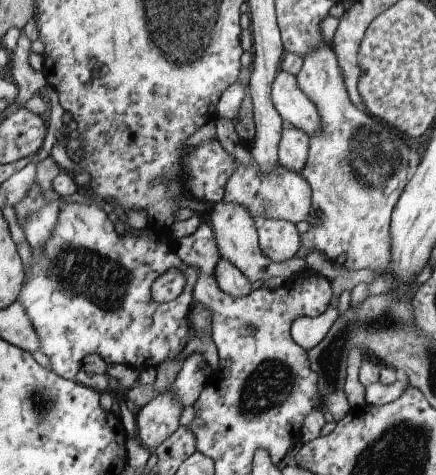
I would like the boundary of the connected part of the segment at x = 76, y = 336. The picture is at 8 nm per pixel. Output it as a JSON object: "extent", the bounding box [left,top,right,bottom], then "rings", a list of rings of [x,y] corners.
{"extent":[19,193,193,380],"rings":[[[81,193],[81,195],[68,199],[62,211],[58,213],[58,222],[56,222],[56,228],[54,228],[54,232],[52,232],[52,238],[46,242],[44,250],[32,252],[32,264],[30,264],[30,268],[26,268],[26,272],[24,273],[24,284],[22,285],[19,298],[21,305],[24,306],[33,324],[34,330],[36,334],[38,334],[38,338],[40,338],[39,351],[50,360],[52,371],[65,379],[72,380],[81,370],[83,358],[92,354],[100,356],[108,365],[126,365],[139,371],[146,370],[147,368],[156,368],[159,364],[162,364],[162,362],[178,357],[182,349],[191,340],[190,333],[188,332],[187,316],[190,314],[189,309],[193,300],[192,284],[188,282],[186,288],[184,288],[184,292],[182,292],[176,300],[172,300],[172,302],[167,302],[166,304],[154,302],[154,300],[152,300],[152,292],[150,292],[154,280],[156,280],[158,276],[162,276],[166,270],[170,270],[170,268],[192,270],[192,266],[184,264],[184,261],[177,255],[176,247],[178,241],[175,240],[175,244],[171,245],[163,238],[161,240],[160,236],[156,236],[156,238],[129,235],[121,237],[116,233],[115,224],[108,218],[109,210],[110,208],[93,194]]]}

